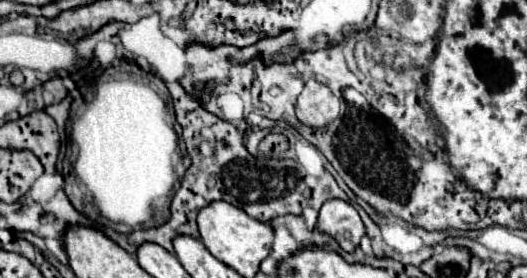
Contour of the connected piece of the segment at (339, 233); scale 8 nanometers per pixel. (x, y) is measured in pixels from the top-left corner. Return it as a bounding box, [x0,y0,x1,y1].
[318,198,366,252]

